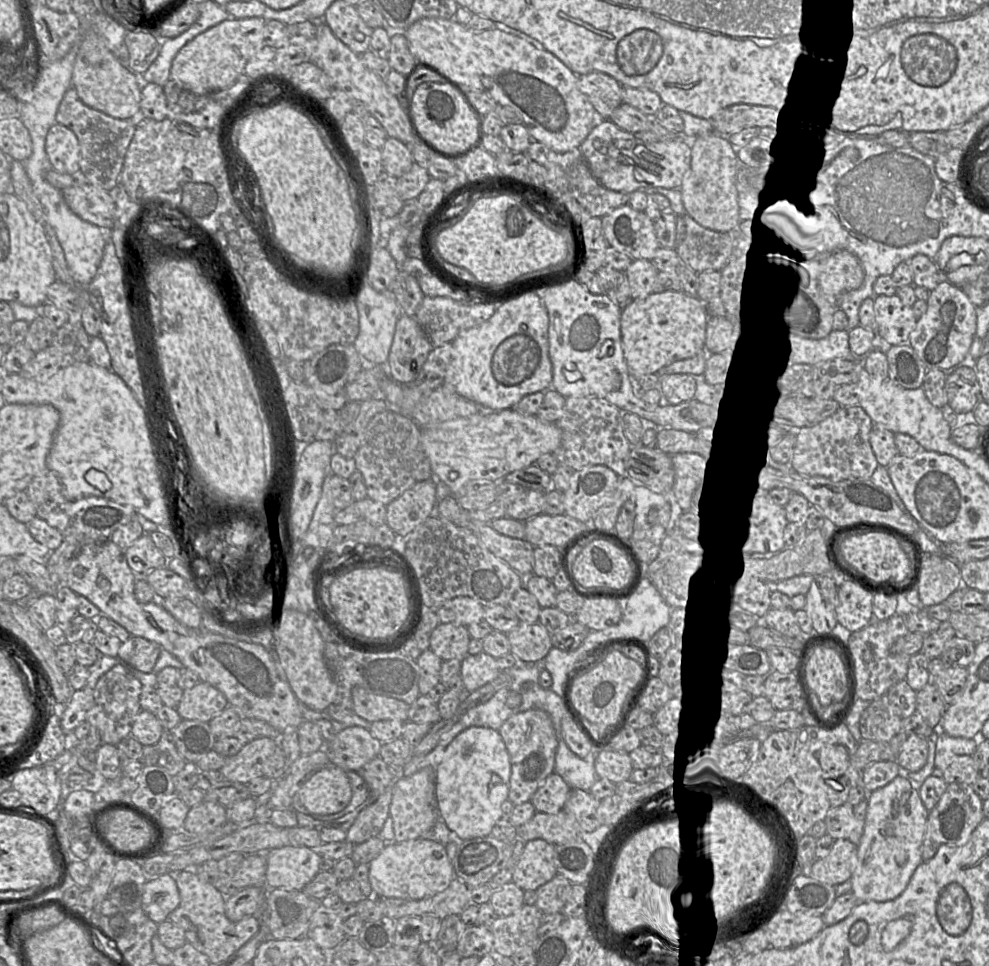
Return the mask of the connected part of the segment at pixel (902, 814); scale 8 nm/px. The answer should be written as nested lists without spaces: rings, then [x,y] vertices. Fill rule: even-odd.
[[[898,775],[887,785],[868,792],[863,833],[857,844],[856,862],[850,878],[852,893],[858,901],[886,902],[897,898],[922,862],[929,811],[919,796],[919,786]]]

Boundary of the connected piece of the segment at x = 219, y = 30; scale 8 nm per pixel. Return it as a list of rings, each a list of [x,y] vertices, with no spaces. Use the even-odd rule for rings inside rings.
[[[259,17],[227,20],[207,29],[185,44],[173,59],[170,79],[181,89],[204,95],[233,85],[249,59],[263,46],[267,20]]]

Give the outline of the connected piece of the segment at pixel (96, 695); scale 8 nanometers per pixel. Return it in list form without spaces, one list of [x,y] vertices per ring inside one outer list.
[[[119,662],[99,678],[93,690],[93,706],[87,713],[86,721],[98,729],[102,743],[118,745],[131,736],[132,724],[141,711],[142,687],[134,670],[123,662]]]

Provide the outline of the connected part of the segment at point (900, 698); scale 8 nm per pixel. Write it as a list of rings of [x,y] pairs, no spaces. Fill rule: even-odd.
[[[904,679],[893,685],[882,696],[871,701],[860,717],[862,740],[888,743],[902,730],[904,721],[916,712],[916,694],[917,692]]]

